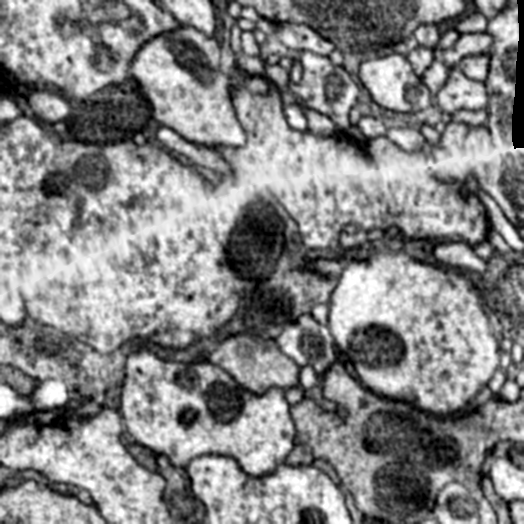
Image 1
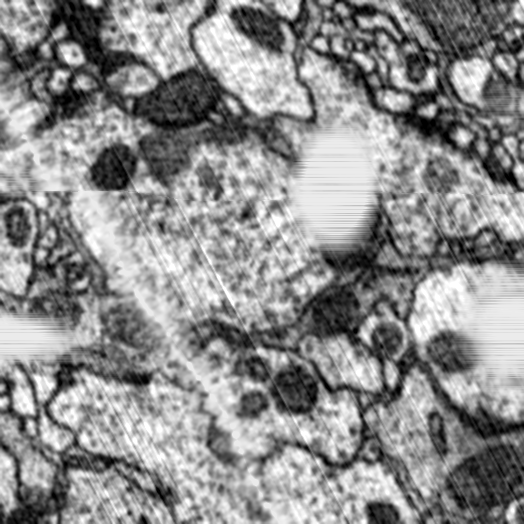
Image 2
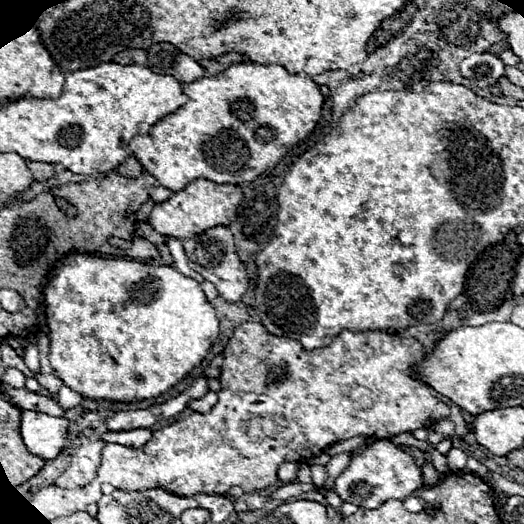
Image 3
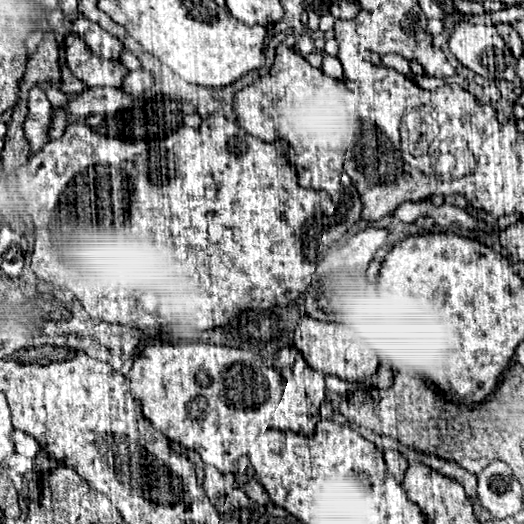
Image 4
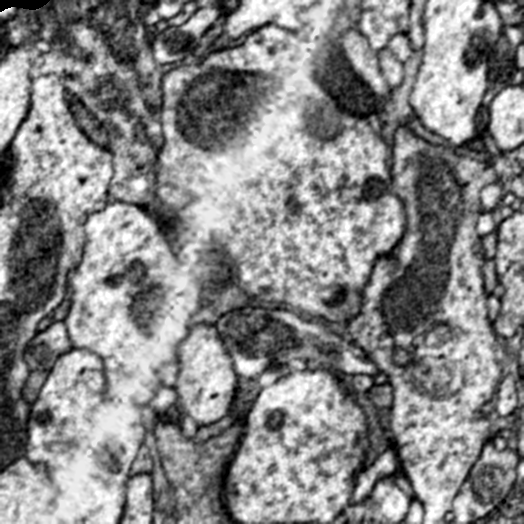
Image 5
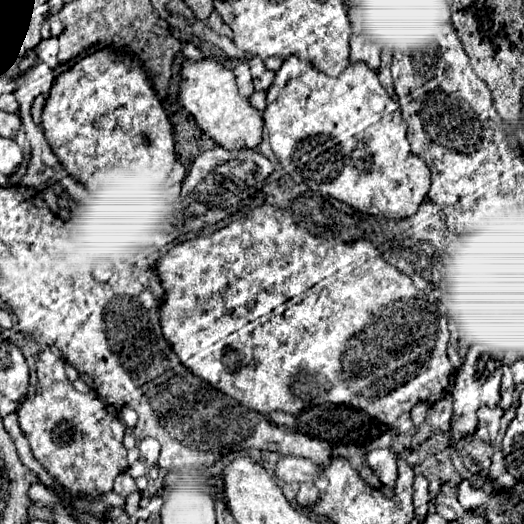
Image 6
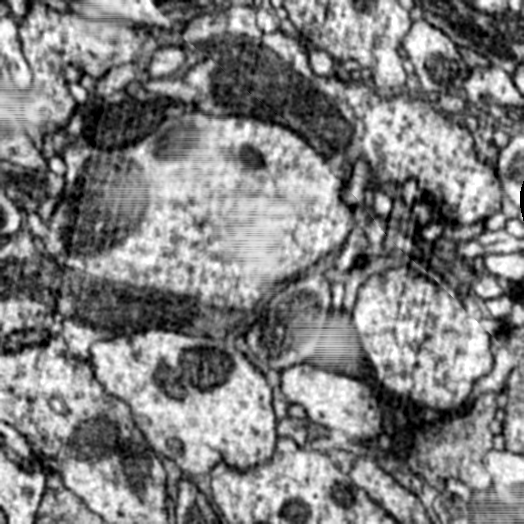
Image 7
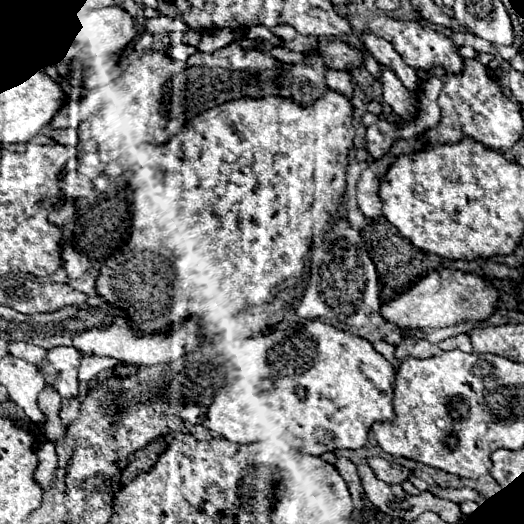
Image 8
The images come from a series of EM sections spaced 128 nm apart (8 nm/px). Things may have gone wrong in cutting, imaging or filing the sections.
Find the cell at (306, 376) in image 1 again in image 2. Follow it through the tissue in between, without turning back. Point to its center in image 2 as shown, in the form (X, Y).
(392, 374)

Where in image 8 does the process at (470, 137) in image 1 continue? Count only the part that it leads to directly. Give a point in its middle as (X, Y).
(475, 8)

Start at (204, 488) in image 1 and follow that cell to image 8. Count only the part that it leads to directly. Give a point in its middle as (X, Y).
(452, 412)

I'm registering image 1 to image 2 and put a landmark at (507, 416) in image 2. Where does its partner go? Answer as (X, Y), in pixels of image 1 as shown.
(435, 411)

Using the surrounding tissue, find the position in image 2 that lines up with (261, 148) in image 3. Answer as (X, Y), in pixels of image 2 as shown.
(267, 365)

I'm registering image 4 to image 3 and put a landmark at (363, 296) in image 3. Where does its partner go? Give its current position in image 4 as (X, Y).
(255, 189)

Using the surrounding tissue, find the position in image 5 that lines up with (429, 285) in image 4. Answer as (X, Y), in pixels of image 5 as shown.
(310, 414)

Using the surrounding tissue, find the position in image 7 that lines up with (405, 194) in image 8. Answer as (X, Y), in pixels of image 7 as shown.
(383, 301)

